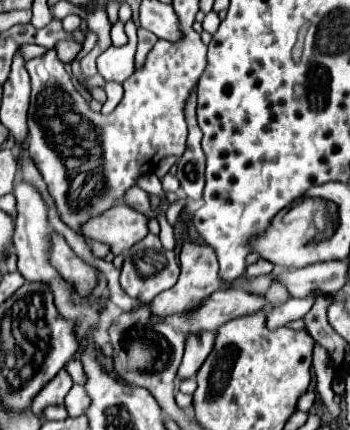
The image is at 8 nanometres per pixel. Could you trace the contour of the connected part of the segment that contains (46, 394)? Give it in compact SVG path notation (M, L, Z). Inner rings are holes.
M59 370L59 374L49 382L49 386L45 386L45 390L41 390L41 394L37 394L37 398L33 398L33 404L31 404L31 410L33 414L41 414L45 406L51 406L51 404L63 404L63 398L67 396L67 392L71 390L73 382L71 382L71 376L67 374L67 370Z

